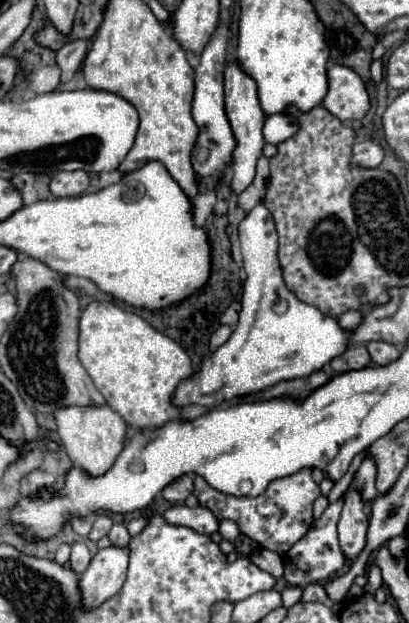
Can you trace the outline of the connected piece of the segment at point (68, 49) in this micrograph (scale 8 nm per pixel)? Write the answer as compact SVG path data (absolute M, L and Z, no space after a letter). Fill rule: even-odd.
M75 39L65 43L59 51L57 51L57 63L61 67L61 83L71 81L71 77L75 75L75 71L79 69L79 65L83 63L85 55L89 49L89 39Z

